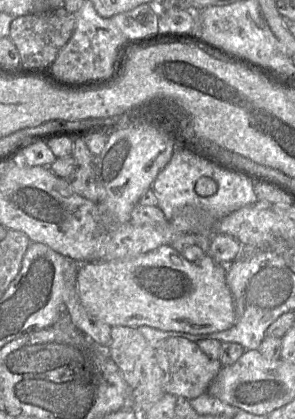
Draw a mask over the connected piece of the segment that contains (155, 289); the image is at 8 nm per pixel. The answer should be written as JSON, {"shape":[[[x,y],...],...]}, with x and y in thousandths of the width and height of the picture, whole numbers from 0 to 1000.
{"shape":[[[569,585],[431,618],[268,628],[261,697],[278,730],[342,768],[386,778],[502,778],[546,790],[715,797],[776,785],[797,768],[797,733],[766,675],[769,632],[729,625],[698,604],[675,623],[641,625]]]}

